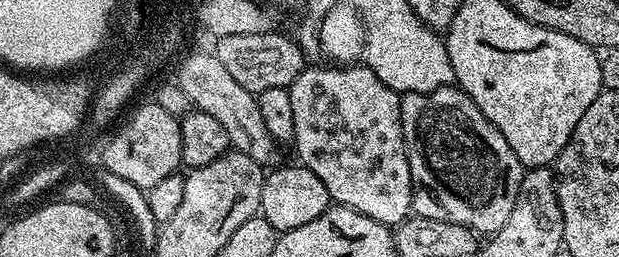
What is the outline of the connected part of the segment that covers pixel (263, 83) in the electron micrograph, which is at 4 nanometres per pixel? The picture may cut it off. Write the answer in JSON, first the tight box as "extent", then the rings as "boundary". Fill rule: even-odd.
{"extent":[212,32,308,95],"boundary":[[[278,32],[220,37],[215,44],[218,46],[213,46],[212,52],[220,59],[220,63],[224,63],[224,68],[230,72],[232,79],[236,79],[236,83],[240,83],[240,87],[250,93],[257,95],[272,87],[285,89],[307,68],[308,57],[298,46],[297,40],[290,38],[289,41],[284,34]]]}

